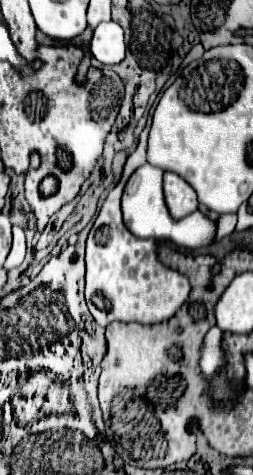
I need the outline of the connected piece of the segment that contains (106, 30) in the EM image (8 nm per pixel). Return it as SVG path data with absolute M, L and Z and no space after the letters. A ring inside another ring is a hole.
M102 22L94 30L90 52L102 64L118 64L124 60L124 32L116 22Z

